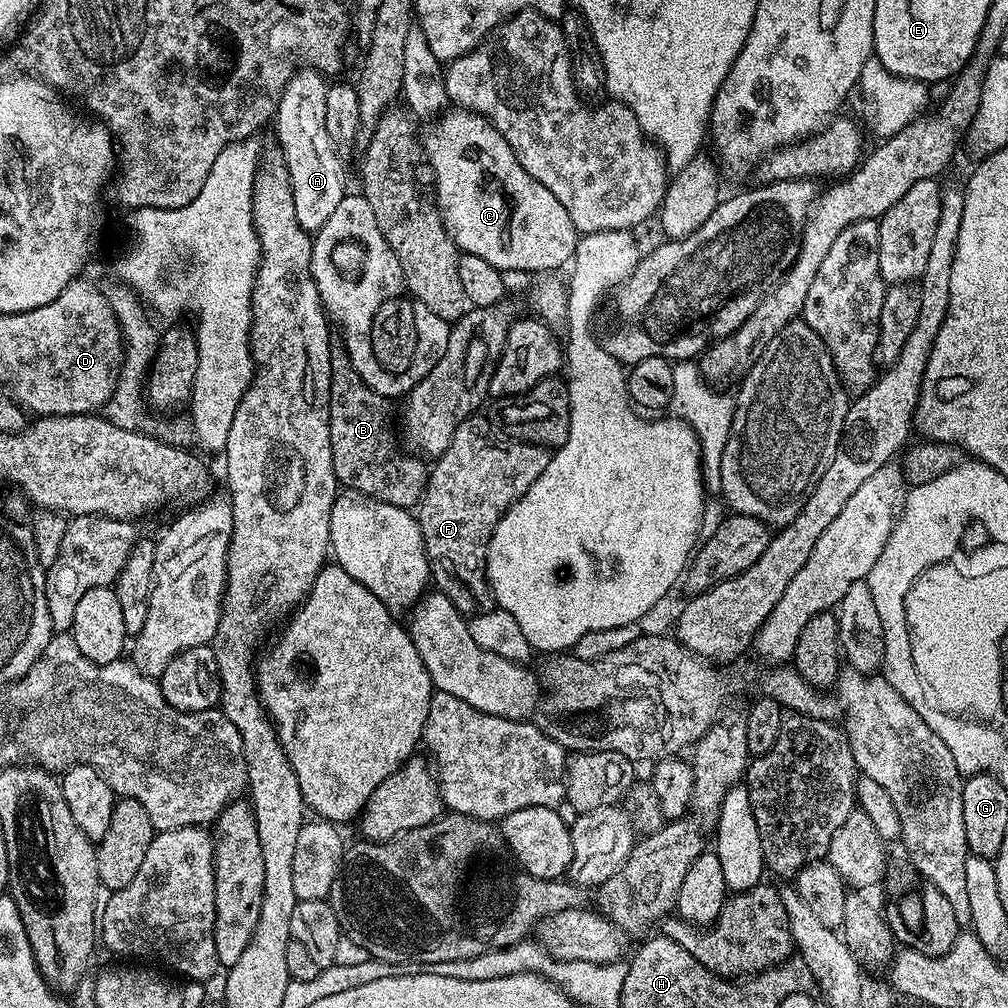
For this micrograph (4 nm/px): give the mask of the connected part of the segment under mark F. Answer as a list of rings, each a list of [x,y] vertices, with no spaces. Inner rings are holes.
[[[477,414],[466,418],[458,430],[454,430],[454,438],[450,438],[450,446],[440,456],[435,457],[428,474],[428,486],[418,505],[418,519],[425,544],[425,556],[429,562],[431,583],[439,592],[446,594],[450,602],[460,612],[475,614],[493,607],[494,601],[490,593],[490,585],[486,575],[488,562],[488,543],[492,537],[494,526],[538,482],[538,474],[546,470],[552,460],[552,452],[542,446],[534,446],[524,438],[513,438],[501,434],[488,421],[487,415]]]

